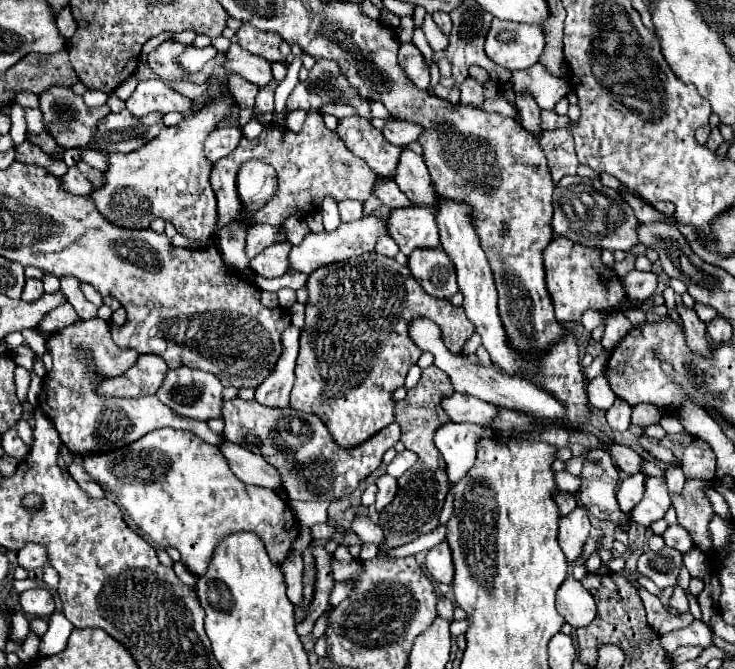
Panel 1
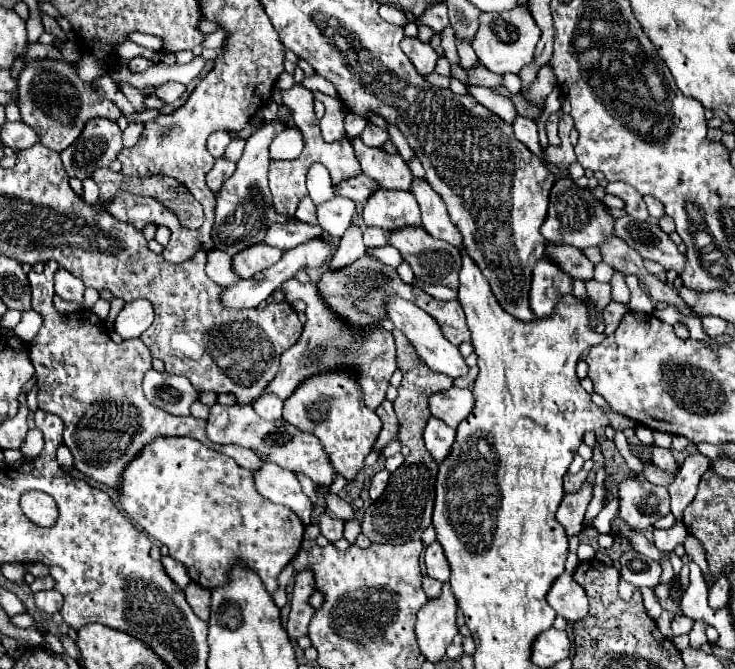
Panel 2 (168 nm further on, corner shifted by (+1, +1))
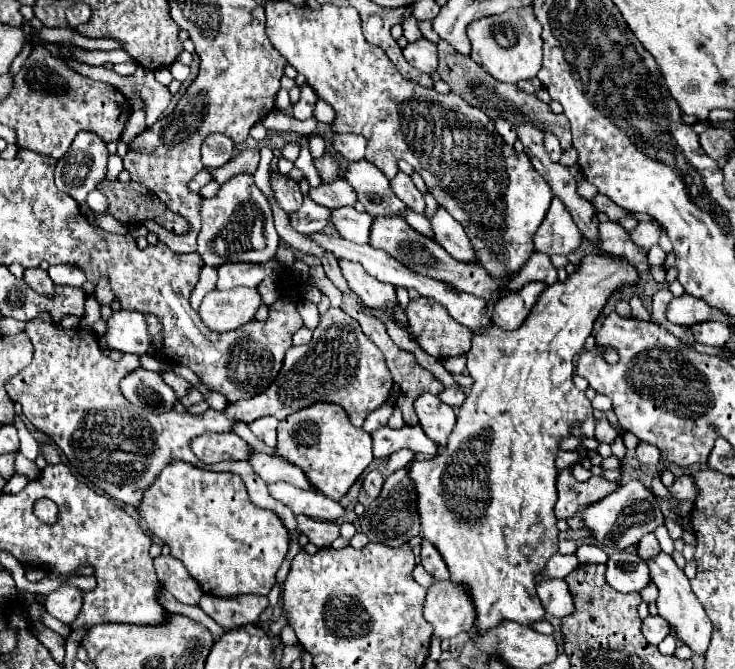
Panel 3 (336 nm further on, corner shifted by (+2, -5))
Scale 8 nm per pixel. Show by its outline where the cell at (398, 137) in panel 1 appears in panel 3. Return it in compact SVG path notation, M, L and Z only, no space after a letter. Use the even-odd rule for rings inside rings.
M334 135L332 149L334 155L348 161L356 161L364 157L364 139L360 139L358 135Z

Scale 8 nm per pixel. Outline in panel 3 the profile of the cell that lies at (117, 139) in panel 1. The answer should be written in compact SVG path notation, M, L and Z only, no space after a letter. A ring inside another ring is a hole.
M80 131L72 141L68 153L56 163L56 187L70 195L78 205L86 203L86 195L96 189L96 185L106 177L106 163L108 163L108 149L106 143L88 131Z

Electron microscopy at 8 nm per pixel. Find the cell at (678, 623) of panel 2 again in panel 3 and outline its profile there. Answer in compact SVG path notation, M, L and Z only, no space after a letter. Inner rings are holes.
M648 615L648 617L642 621L642 635L646 637L648 643L658 645L666 635L670 635L668 621L660 619L658 615Z

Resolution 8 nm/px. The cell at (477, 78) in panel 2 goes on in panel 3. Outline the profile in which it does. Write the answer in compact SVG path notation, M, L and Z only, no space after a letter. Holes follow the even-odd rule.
M444 41L438 43L438 57L440 57L440 65L438 65L440 79L450 85L450 91L460 95L472 107L478 107L478 109L486 111L490 119L506 119L506 121L524 121L526 119L526 121L534 121L534 125L540 127L542 131L554 133L560 139L562 149L568 149L572 145L572 141L570 141L570 121L564 113L562 115L552 113L550 107L546 103L542 103L536 95L528 95L528 93L520 91L516 85L496 83L496 79L488 79L488 75L484 75L484 71L480 71L480 67L476 67L476 63L472 63L472 59L468 55L458 53L450 43L444 43Z

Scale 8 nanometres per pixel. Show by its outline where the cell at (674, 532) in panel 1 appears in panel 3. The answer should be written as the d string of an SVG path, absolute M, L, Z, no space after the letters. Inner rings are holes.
M648 533L638 541L636 553L644 563L648 563L650 559L654 559L660 553L660 545L658 545L658 539L654 537L654 533Z

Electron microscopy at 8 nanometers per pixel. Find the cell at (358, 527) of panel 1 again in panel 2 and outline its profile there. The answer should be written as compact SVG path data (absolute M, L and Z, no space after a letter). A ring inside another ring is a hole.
M323 489L323 493L325 493L325 497L327 497L329 509L331 509L339 519L343 519L343 521L353 521L353 519L357 519L357 517L355 517L355 509L353 509L349 503L345 503L343 499L339 499L337 495L331 495L329 489Z

